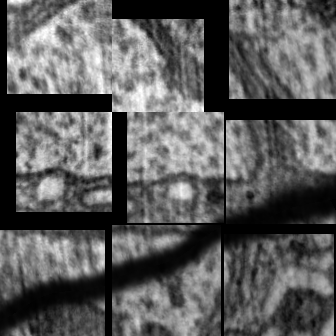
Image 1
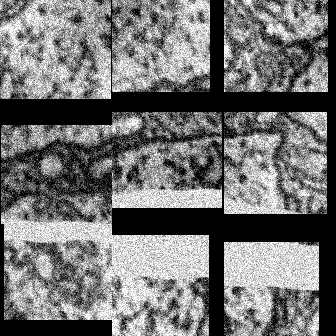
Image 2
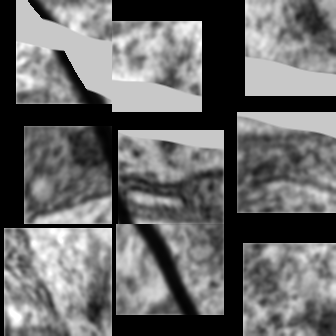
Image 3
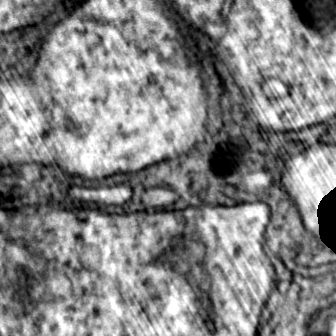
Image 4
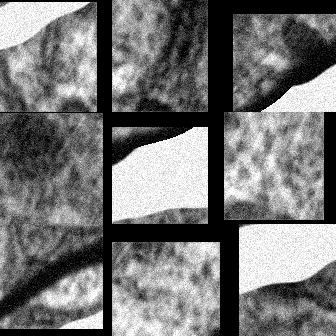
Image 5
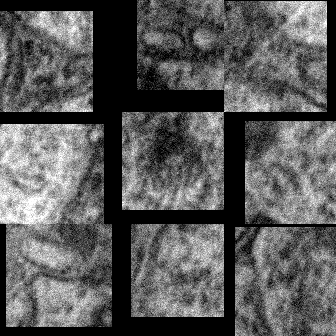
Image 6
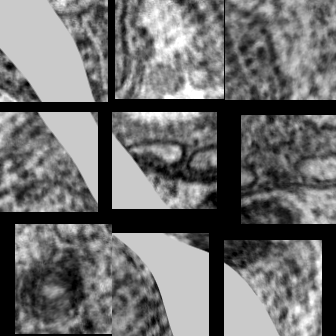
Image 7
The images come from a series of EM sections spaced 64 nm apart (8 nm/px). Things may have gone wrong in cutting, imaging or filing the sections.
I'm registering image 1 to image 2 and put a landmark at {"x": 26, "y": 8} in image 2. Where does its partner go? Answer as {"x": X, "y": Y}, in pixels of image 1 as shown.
{"x": 27, "y": 41}

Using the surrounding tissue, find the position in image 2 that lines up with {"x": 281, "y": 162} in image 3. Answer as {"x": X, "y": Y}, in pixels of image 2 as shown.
{"x": 13, "y": 180}

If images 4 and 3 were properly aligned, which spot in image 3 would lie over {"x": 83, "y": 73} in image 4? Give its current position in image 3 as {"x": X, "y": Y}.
{"x": 153, "y": 32}

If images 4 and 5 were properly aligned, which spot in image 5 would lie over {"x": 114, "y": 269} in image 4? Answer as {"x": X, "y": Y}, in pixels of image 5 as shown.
{"x": 270, "y": 125}

